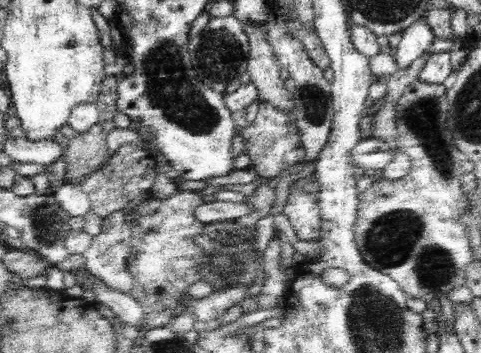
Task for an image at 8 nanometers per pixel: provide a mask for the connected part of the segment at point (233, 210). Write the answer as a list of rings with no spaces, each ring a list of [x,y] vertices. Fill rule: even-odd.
[[[208,199],[195,209],[195,216],[203,224],[212,222],[227,222],[227,219],[236,219],[255,212],[255,209],[247,203],[227,203]]]

